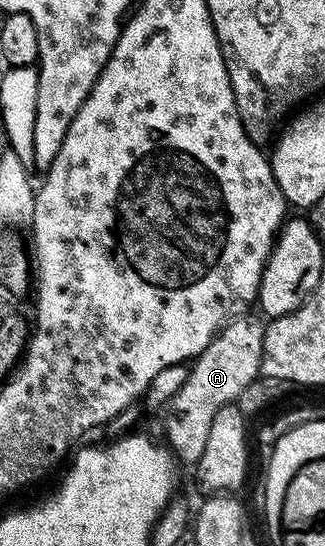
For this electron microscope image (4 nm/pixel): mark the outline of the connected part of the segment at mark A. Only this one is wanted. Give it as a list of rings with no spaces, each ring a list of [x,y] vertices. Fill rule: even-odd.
[[[236,317],[226,327],[219,329],[219,334],[212,339],[210,345],[195,356],[185,383],[166,408],[166,442],[180,464],[198,464],[201,453],[205,453],[205,440],[209,437],[213,417],[217,417],[223,407],[232,406],[250,383],[260,378],[264,324],[247,318]]]

